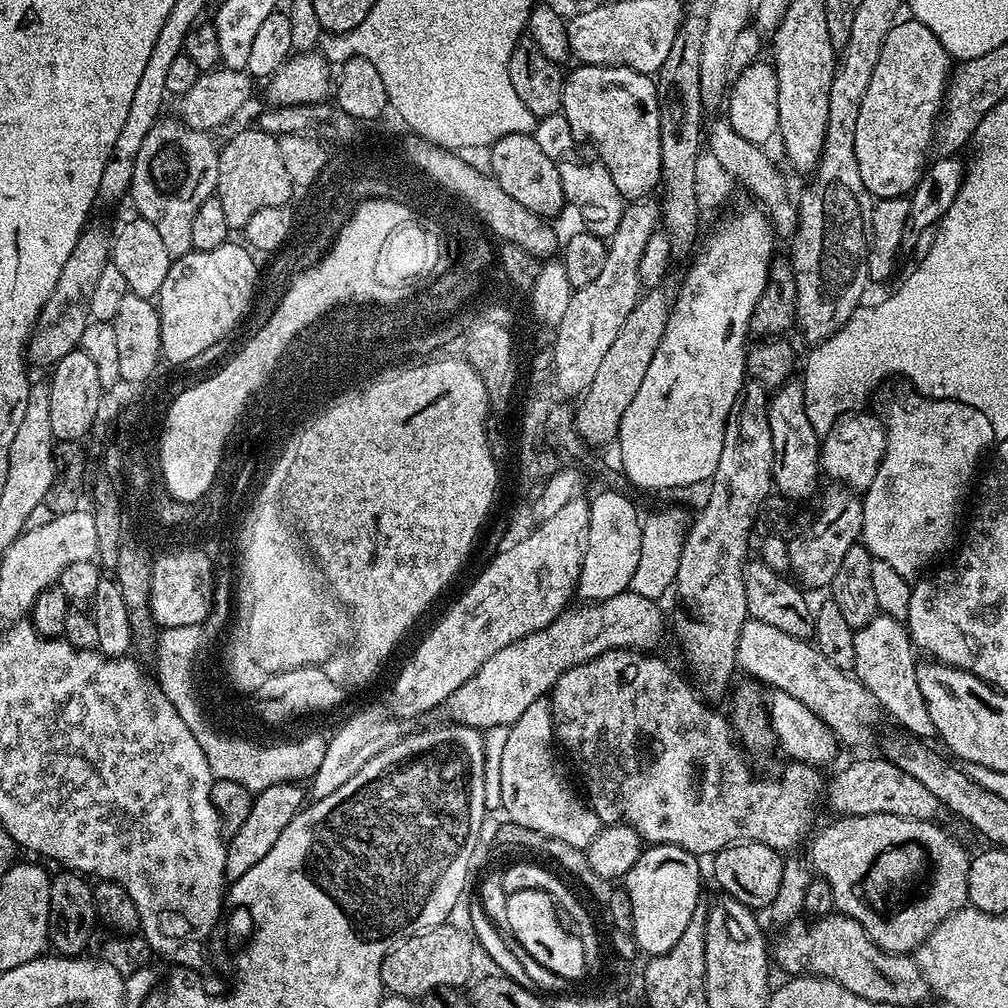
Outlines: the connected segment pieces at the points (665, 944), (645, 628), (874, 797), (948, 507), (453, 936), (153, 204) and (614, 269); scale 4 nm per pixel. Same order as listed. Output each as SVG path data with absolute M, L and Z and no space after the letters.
M654 844L645 847L640 856L630 866L630 870L622 878L622 887L628 892L630 906L633 908L632 937L636 940L636 947L642 953L648 952L649 957L661 956L682 938L682 930L690 926L690 918L694 910L701 903L700 900L700 864L695 852L687 852L682 846L673 844Z
M625 590L612 596L608 600L589 603L584 608L573 607L565 610L548 623L547 626L498 650L478 669L467 682L458 686L453 694L446 701L446 709L453 721L457 724L465 724L471 728L487 730L494 726L511 726L522 717L522 714L529 709L530 704L540 697L547 697L551 693L552 687L556 685L556 680L565 672L567 668L574 664L583 664L585 660L593 660L599 652L608 652L611 648L628 648L631 646L636 650L652 650L660 640L660 635L664 632L664 616L660 613L661 605L654 600L647 600L640 597L638 593Z
M856 760L848 764L832 781L826 784L826 800L840 816L865 816L866 814L894 814L911 820L937 819L942 806L922 782L908 774L899 765L888 760Z
M908 390L905 396L894 397L889 402L888 409L882 412L882 419L888 441L884 457L878 466L878 474L874 474L874 482L870 482L862 496L862 542L871 550L875 559L894 566L898 574L916 578L921 575L919 572L923 568L930 567L951 546L952 539L956 536L956 523L960 520L964 495L967 494L968 487L969 492L973 487L974 477L997 437L994 426L990 426L990 418L986 418L982 410L957 400L934 400L915 390Z
M445 922L436 928L429 928L426 932L418 932L415 936L399 940L380 963L380 977L385 989L394 996L419 998L427 992L444 990L440 988L456 988L464 983L467 985L473 979L474 940L467 931L465 932L455 928L452 922Z
M164 118L149 130L141 149L138 150L136 165L133 168L130 200L132 196L137 210L140 211L137 212L139 219L150 222L150 226L158 230L162 243L166 245L166 254L173 258L184 256L192 251L194 217L197 216L198 209L202 207L202 202L206 202L206 198L210 198L216 191L220 153L218 144L215 144L208 136L211 135L207 131L191 128L189 124L179 119L166 120Z
M632 202L620 216L616 229L612 232L612 240L607 241L608 253L606 266L602 266L602 274L590 282L590 286L575 289L570 298L570 306L566 306L566 314L562 314L562 322L555 325L557 332L556 366L560 372L564 389L571 391L574 398L585 393L594 381L594 374L606 355L606 350L613 345L614 338L626 322L627 315L642 295L640 283L640 263L642 250L650 242L652 233L657 231L662 220L662 208L659 203Z

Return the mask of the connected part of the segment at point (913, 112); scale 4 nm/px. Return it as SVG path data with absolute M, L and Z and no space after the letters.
M907 19L893 24L886 34L878 66L874 66L870 86L862 94L862 106L858 106L858 123L854 125L858 174L862 174L868 193L882 200L907 197L919 183L929 163L928 148L930 152L934 144L936 123L950 77L950 57L942 42L922 21Z

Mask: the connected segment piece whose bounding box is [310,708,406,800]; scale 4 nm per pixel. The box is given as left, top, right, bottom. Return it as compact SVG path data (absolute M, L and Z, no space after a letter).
M368 708L365 712L360 712L357 716L352 716L332 737L327 737L322 754L322 766L318 766L315 775L310 778L312 800L326 798L326 794L334 794L338 786L343 786L370 758L377 756L382 750L386 750L391 744L397 744L400 737L405 735L406 728L400 724L395 724L392 720L380 721L380 712L376 708Z

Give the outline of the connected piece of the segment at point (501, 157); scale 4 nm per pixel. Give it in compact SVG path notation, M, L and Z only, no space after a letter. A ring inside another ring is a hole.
M523 132L503 136L491 145L491 152L490 175L497 180L499 186L511 192L511 198L522 202L526 210L545 218L553 218L552 216L558 215L563 208L566 208L558 166L554 166L554 162L550 162L546 154L542 154L542 146L538 146L535 135Z

